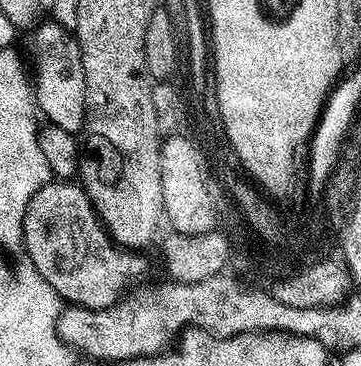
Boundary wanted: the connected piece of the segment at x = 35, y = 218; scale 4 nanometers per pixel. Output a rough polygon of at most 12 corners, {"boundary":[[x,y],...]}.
{"boundary":[[50,182],[21,234],[81,310],[112,309],[149,268],[77,182]]}

